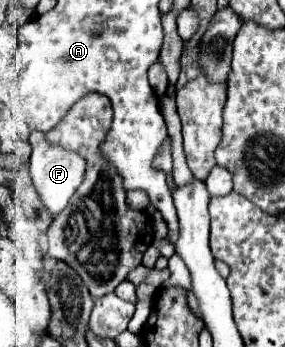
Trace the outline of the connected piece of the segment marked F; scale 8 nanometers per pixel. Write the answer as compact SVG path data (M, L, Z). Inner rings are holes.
M32 131L30 135L30 143L32 143L32 157L30 157L30 177L32 183L44 203L44 207L56 215L60 213L66 203L70 201L70 197L74 195L74 191L78 189L78 185L82 183L82 175L84 175L84 159L78 153L66 151L62 147L54 147L44 139L42 131Z

